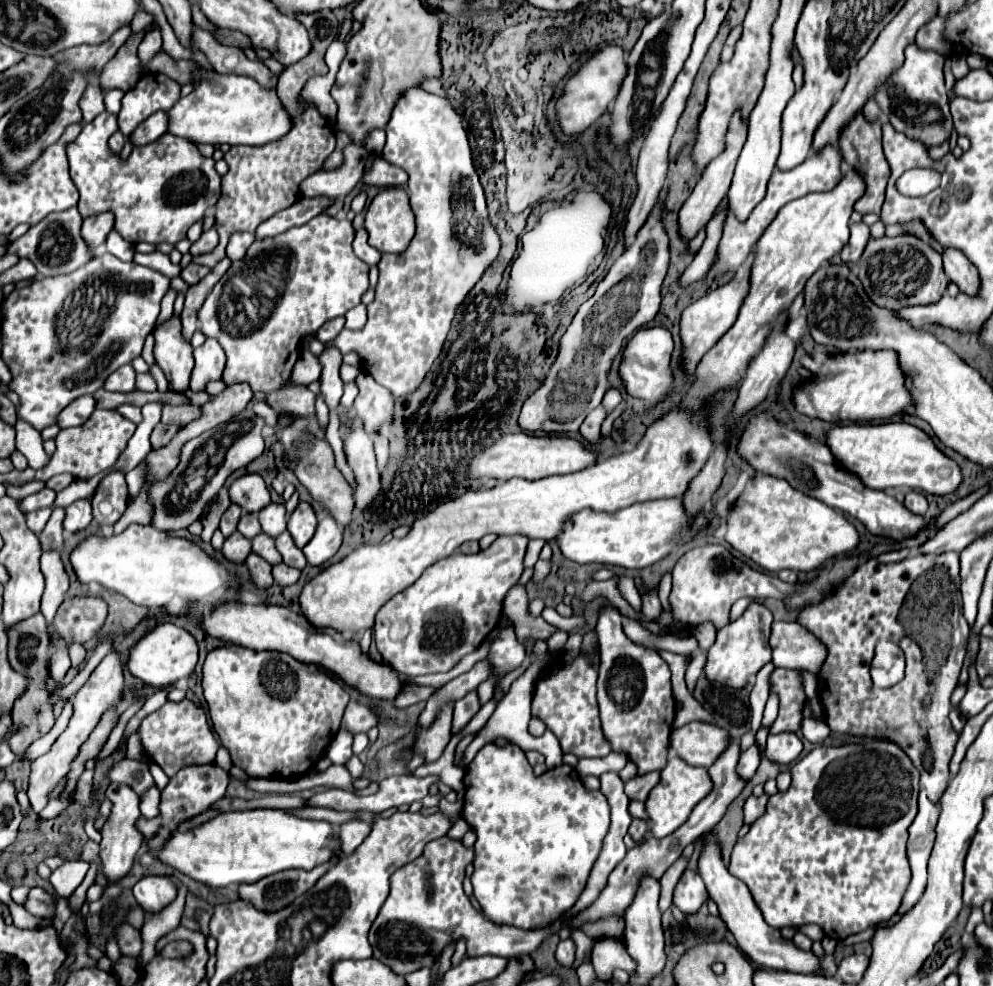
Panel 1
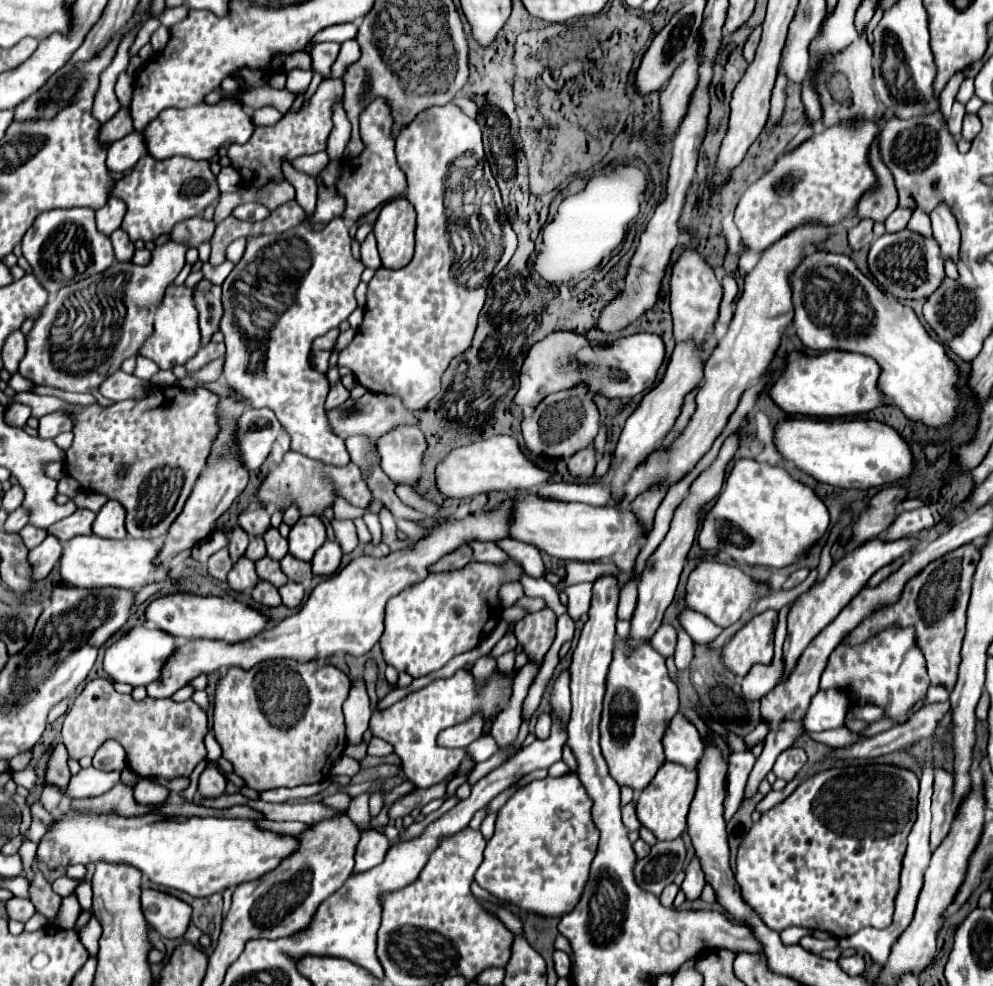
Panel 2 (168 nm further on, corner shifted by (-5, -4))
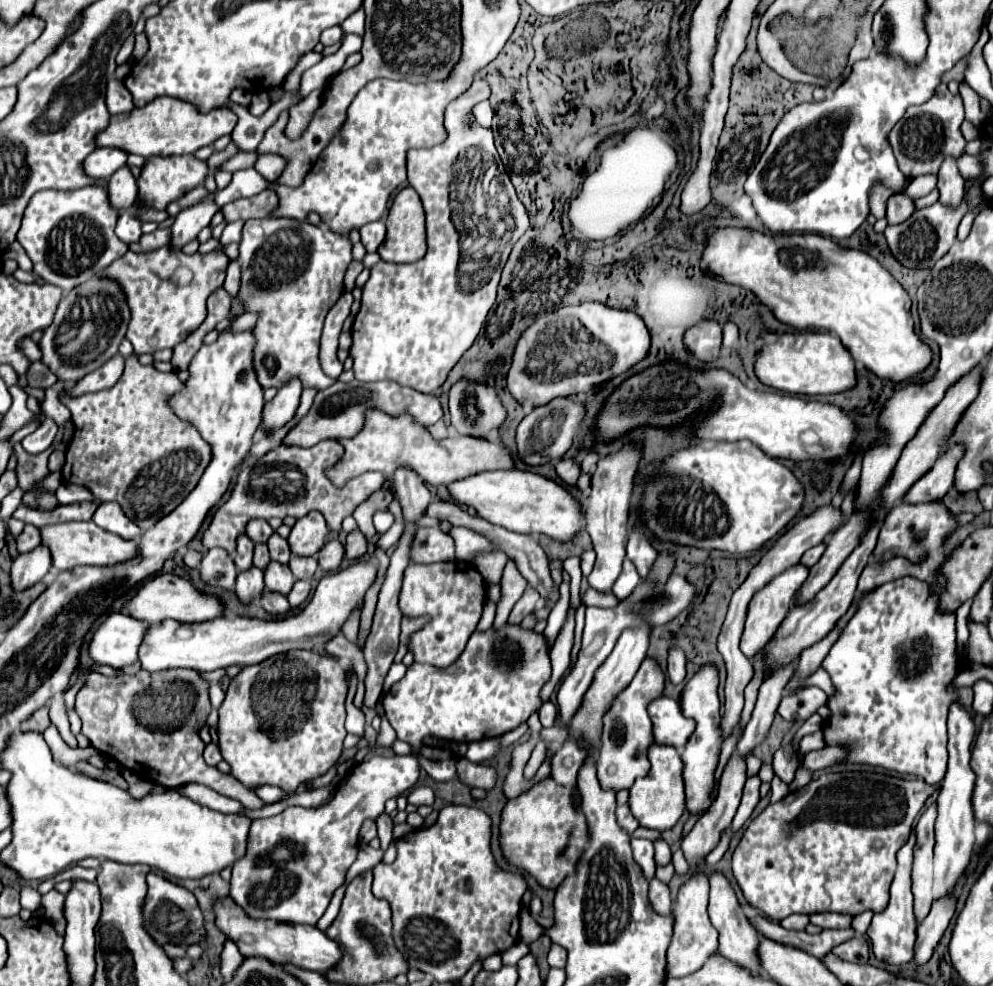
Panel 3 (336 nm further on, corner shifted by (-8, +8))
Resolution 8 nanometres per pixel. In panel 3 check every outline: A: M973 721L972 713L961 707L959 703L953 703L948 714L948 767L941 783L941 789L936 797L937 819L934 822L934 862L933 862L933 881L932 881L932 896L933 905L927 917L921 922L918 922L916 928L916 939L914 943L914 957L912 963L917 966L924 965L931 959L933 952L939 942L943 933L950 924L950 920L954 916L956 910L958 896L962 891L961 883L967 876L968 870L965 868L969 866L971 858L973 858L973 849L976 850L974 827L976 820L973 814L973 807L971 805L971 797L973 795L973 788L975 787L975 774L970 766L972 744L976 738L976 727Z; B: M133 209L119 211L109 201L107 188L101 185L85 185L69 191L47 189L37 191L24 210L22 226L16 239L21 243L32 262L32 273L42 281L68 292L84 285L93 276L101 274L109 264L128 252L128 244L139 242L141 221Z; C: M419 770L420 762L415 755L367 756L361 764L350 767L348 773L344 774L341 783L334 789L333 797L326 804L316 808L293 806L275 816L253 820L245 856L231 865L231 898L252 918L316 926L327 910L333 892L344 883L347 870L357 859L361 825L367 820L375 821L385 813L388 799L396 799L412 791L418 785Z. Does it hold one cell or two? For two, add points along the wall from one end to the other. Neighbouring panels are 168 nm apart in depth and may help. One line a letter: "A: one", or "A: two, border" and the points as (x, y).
A: two, border (960, 885), (949, 896), (934, 901)
B: two, border (120, 211), (114, 227), (114, 233), (127, 245)
C: one

